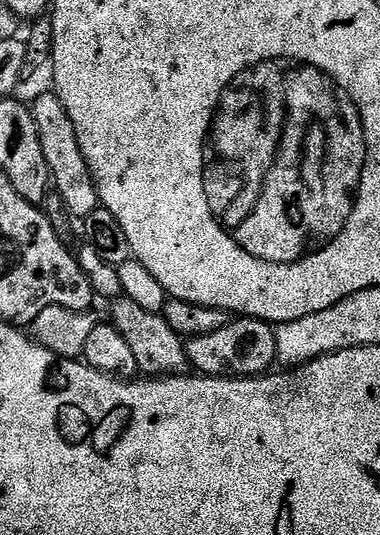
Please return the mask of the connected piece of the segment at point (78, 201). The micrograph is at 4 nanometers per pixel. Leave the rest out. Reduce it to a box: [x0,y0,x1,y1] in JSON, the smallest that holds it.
[30,92,101,218]

